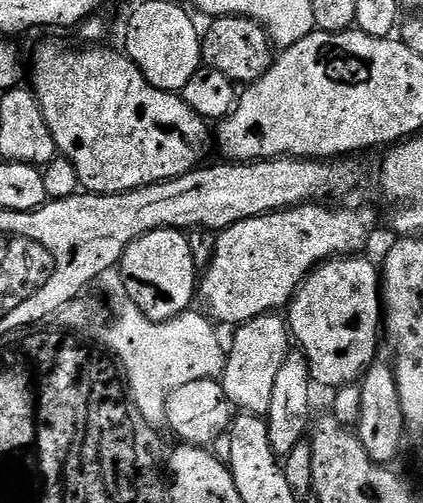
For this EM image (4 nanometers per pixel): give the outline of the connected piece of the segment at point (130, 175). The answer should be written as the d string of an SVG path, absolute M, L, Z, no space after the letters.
M42 42L34 50L34 63L28 66L28 82L42 105L52 140L58 154L76 168L79 187L92 194L126 194L129 190L189 174L203 161L206 149L212 146L212 130L206 127L209 126L207 119L192 112L178 94L152 88L125 53L117 54L106 48L94 44L82 48L86 50L73 50L62 42Z

